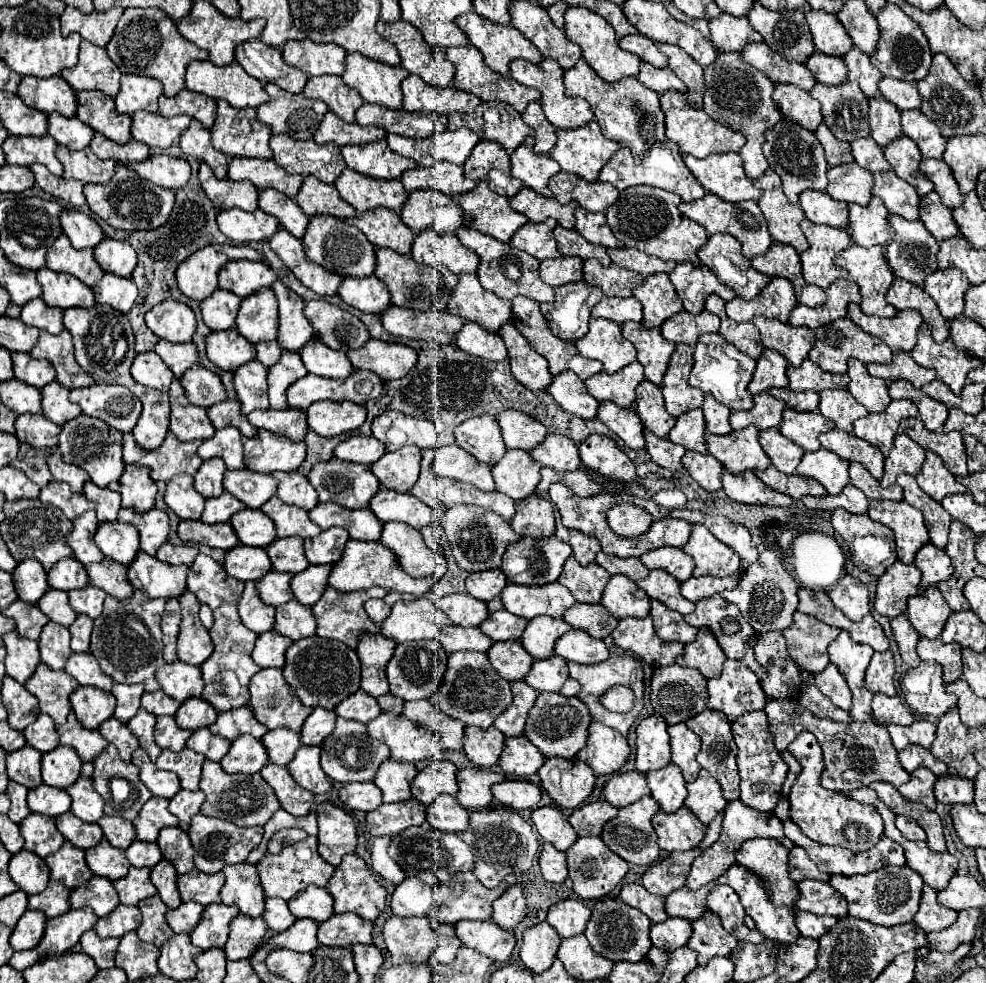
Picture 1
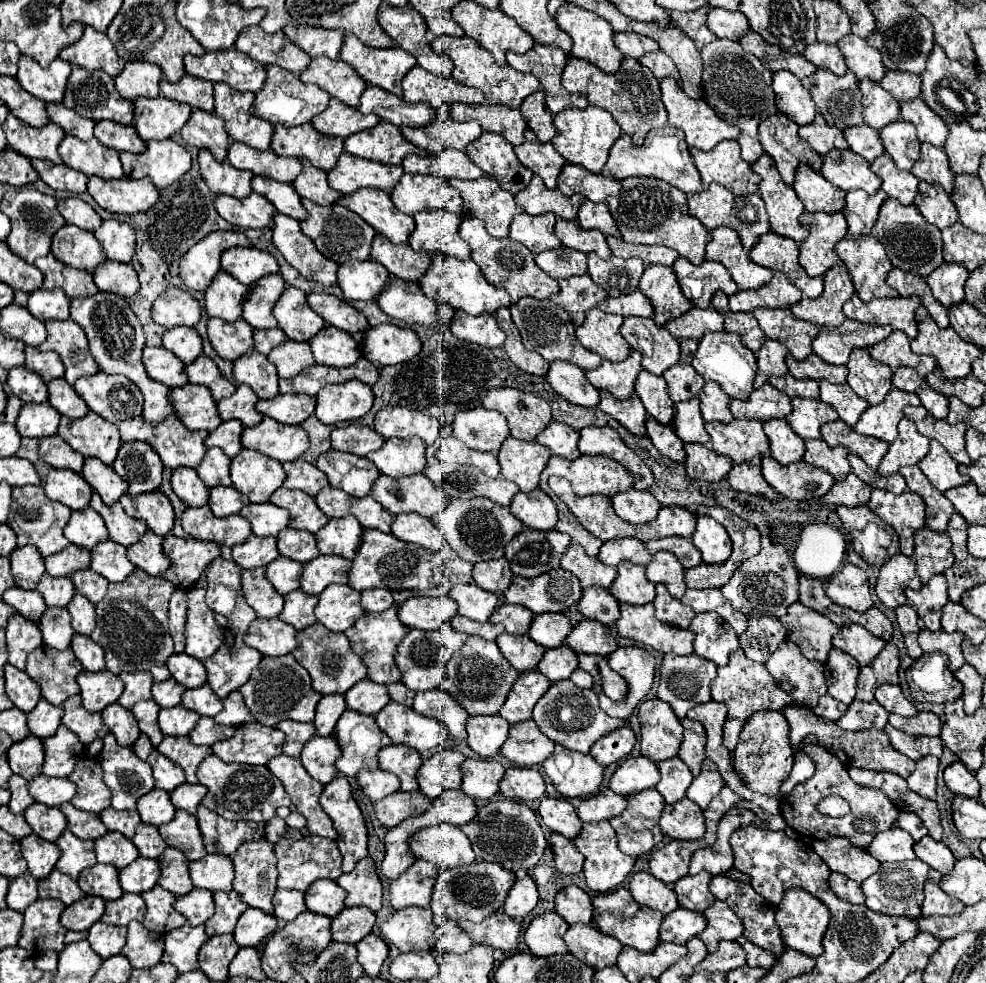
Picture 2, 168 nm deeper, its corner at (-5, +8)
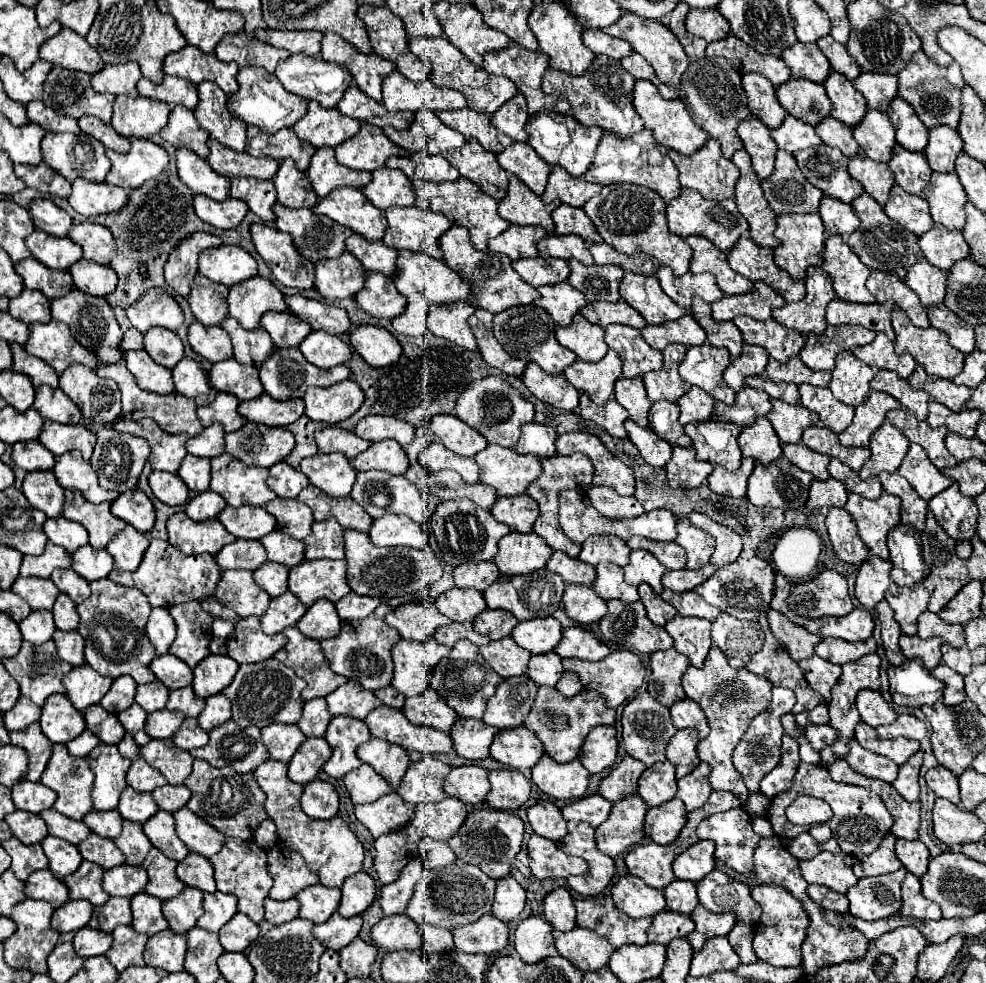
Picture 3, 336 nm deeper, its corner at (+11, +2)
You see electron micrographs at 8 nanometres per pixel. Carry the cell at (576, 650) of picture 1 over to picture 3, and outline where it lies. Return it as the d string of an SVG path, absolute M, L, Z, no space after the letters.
M570 626L562 632L562 642L554 650L562 658L580 658L580 660L602 660L610 654L610 648L602 644L590 630L582 626Z

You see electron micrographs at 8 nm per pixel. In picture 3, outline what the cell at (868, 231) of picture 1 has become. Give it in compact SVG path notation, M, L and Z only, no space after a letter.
M832 196L822 198L818 212L820 212L822 222L826 226L826 234L840 234L840 236L848 238L856 230L856 226L860 224L852 206L844 204Z

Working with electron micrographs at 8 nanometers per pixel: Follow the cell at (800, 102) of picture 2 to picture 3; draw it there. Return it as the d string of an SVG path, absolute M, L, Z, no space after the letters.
M750 72L750 74L742 76L742 88L748 96L750 112L758 120L762 120L770 130L780 126L780 122L786 118L786 112L774 94L776 90L774 90L772 82L762 74Z

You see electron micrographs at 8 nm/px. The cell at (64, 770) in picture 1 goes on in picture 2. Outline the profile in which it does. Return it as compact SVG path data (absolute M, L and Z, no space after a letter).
M60 726L56 736L44 740L44 752L46 756L44 756L42 772L46 776L66 778L72 774L78 758L84 754L84 746L80 744L74 732Z

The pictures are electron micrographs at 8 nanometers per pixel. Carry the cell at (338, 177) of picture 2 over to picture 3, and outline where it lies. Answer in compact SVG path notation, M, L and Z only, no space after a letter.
M322 146L316 150L306 174L320 198L330 194L338 186L364 188L366 182L372 178L370 172L350 170L350 168L344 168L342 164L338 164L334 158L334 148L330 148L330 146Z

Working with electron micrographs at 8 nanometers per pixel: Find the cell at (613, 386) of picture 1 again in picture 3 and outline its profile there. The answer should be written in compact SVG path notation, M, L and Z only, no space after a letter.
M614 350L594 364L576 360L564 370L566 380L580 392L586 392L594 404L604 404L614 394L614 382L622 376L622 360Z

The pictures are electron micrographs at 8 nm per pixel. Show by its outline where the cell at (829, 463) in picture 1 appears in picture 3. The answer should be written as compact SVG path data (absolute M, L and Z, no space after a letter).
M782 444L782 454L784 454L794 466L798 466L800 470L810 472L816 480L828 480L828 478L830 478L830 474L828 474L830 456L812 452L810 448L800 446L800 444L786 444L786 446Z

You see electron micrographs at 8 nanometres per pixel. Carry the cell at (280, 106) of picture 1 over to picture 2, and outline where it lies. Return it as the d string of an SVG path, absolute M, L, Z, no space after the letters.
M272 64L272 66L266 68L266 84L264 84L262 92L256 94L256 100L254 100L254 106L252 106L252 114L256 114L258 118L268 120L272 124L298 126L298 124L310 122L314 116L324 112L328 108L328 102L330 102L330 94L328 92L324 92L318 86L304 84L292 72Z

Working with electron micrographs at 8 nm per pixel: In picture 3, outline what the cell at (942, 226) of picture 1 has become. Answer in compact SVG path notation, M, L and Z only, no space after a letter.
M892 186L884 210L892 220L900 222L906 230L910 230L916 236L924 234L934 226L928 204L922 200L922 196L906 194L904 190L900 190L900 186Z

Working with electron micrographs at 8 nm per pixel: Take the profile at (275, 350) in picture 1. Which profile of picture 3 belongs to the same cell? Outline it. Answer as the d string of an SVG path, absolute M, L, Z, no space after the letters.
M226 318L222 322L222 328L228 332L232 346L234 346L234 358L240 364L252 364L252 366L262 366L262 362L270 356L274 344L270 336L266 334L264 328L254 328L246 330L238 324L234 318Z

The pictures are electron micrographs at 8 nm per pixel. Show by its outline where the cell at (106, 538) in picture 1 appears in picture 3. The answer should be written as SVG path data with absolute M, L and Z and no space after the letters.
M78 490L64 492L64 510L62 516L74 522L80 522L90 534L92 548L106 548L110 538L124 530L126 522L114 518L110 512L110 504L92 504Z

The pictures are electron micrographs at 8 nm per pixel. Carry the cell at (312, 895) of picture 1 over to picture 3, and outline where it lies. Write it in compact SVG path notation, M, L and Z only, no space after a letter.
M308 886L300 894L296 894L300 902L300 918L312 920L314 924L326 922L340 904L340 888L326 888L326 886Z

